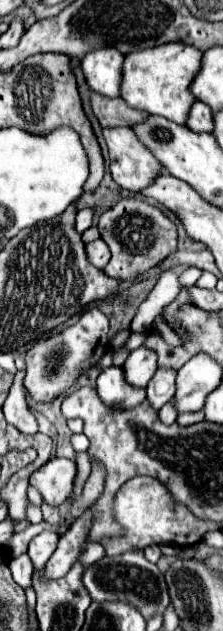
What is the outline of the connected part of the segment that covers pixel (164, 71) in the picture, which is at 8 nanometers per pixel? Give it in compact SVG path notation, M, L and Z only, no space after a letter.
M181 42L161 44L155 48L145 48L127 54L123 66L121 98L131 108L169 118L177 124L185 124L189 116L189 108L195 102L189 84L193 82L193 76L197 76L197 72L201 70L201 56L203 56L201 50Z

